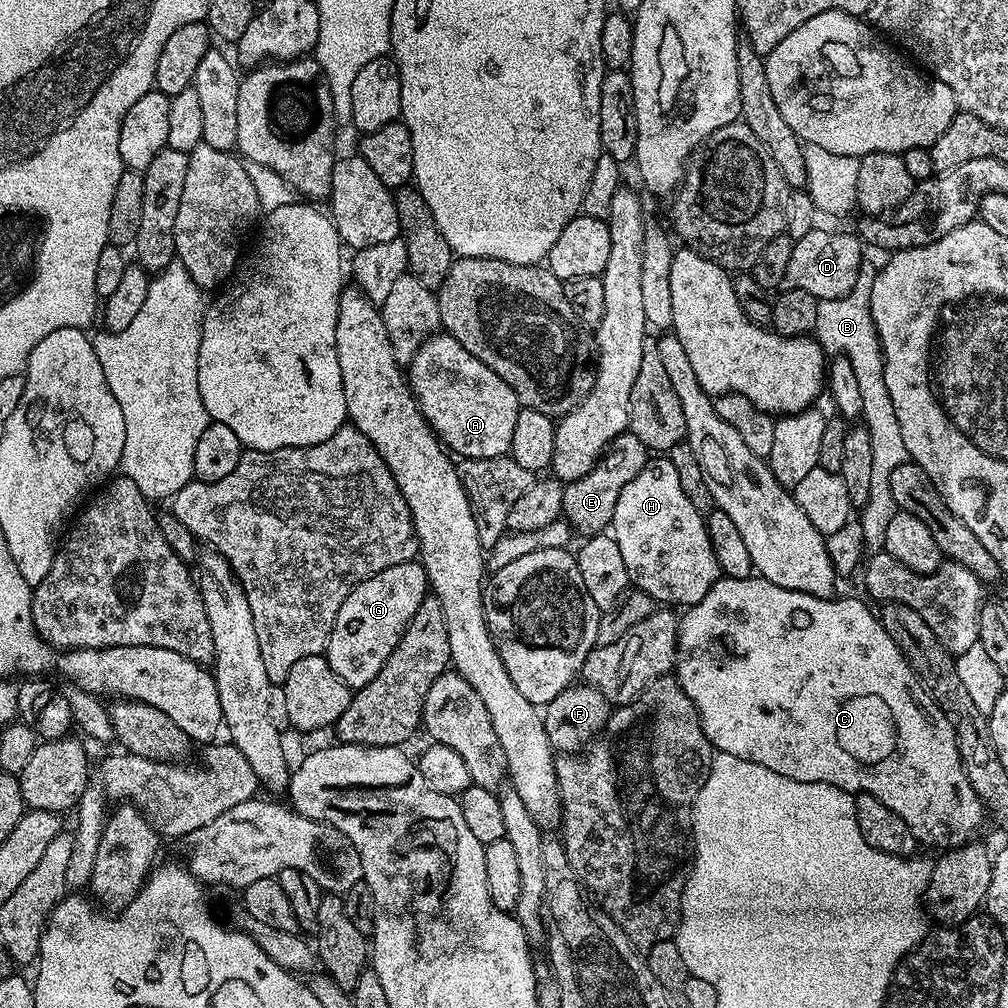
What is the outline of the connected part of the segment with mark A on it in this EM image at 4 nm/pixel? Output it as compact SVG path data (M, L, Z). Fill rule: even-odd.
M443 330L427 336L418 346L411 364L407 365L406 379L416 398L416 405L422 410L426 422L439 436L445 449L451 450L457 457L469 460L509 455L514 438L514 422L518 422L521 402L514 390L510 390L510 386L506 386L506 382L502 382L502 378L498 378L498 374L494 374L486 362L478 362L478 358L474 358L474 354L470 354L462 342Z

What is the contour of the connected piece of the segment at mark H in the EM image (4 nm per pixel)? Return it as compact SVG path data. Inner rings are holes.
M667 458L649 459L647 466L626 485L626 490L618 494L618 506L614 506L610 532L618 542L618 550L622 550L622 559L626 562L626 570L631 574L631 583L650 594L657 602L665 600L668 603L665 605L668 606L694 605L706 598L706 594L721 575L708 537L705 517L698 510L694 510L690 498L686 498L682 491L682 482L678 482L678 470L674 470Z

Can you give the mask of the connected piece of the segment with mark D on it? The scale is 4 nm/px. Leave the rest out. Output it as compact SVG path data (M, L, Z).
M823 226L812 228L806 238L797 240L792 245L790 262L784 275L787 287L806 290L819 301L842 298L860 277L860 248L862 249L861 238L852 232L831 232Z

